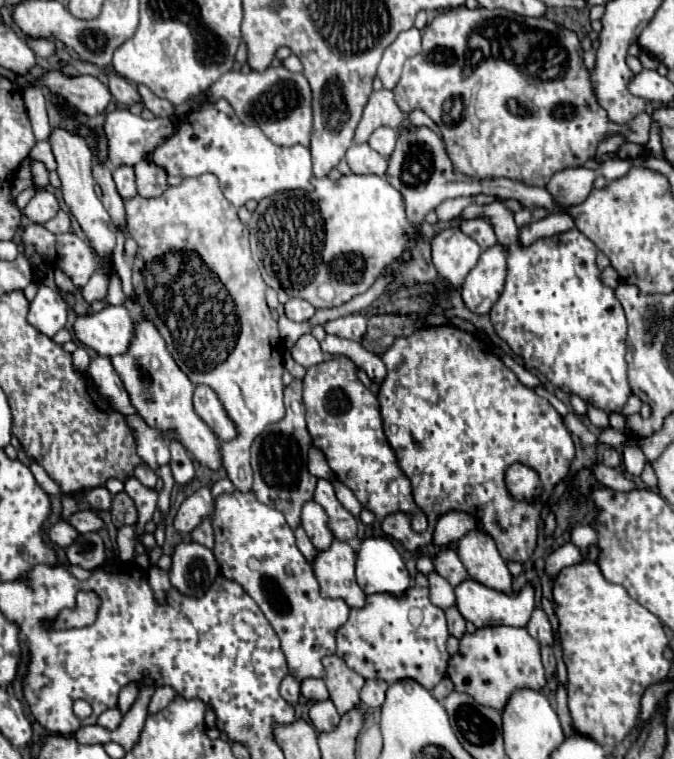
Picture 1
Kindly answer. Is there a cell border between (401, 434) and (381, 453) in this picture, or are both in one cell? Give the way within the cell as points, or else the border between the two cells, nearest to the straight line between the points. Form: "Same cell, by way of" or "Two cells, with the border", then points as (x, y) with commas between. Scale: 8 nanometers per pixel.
Two cells, with the border (378, 396), (387, 440), (395, 451), (399, 466), (411, 481), (413, 498), (417, 506), (424, 512), (427, 519)

